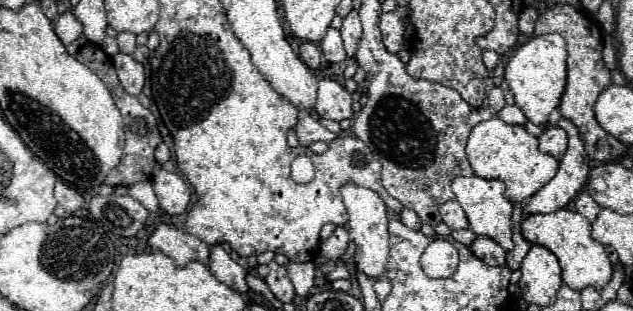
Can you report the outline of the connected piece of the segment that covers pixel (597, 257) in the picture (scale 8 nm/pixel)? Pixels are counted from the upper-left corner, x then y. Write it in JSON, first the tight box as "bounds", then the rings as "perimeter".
{"bounds":[521,208,613,290],"perimeter":[[[561,208],[551,214],[527,214],[521,222],[521,234],[531,244],[541,244],[557,256],[559,266],[563,270],[563,282],[569,288],[573,290],[581,290],[585,286],[601,288],[609,282],[613,270],[607,258],[607,250],[601,242],[591,238],[591,222],[579,212]]]}

